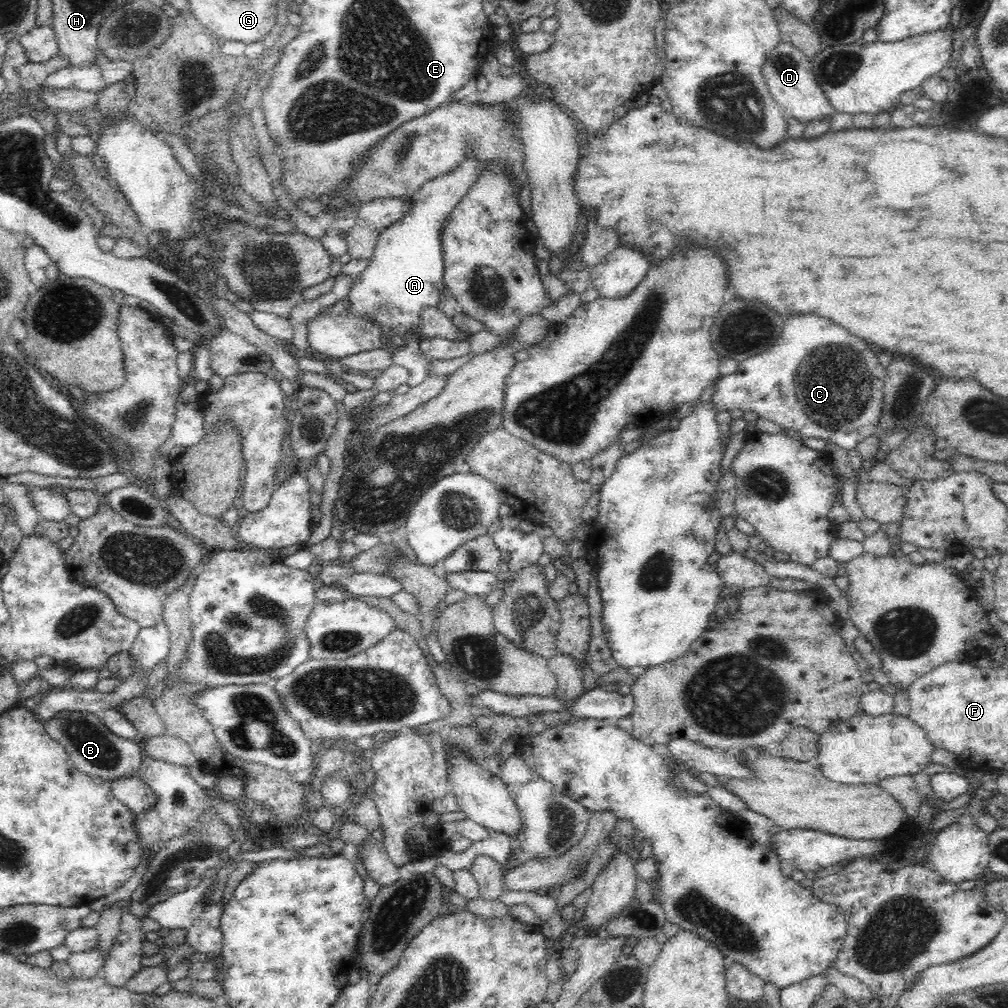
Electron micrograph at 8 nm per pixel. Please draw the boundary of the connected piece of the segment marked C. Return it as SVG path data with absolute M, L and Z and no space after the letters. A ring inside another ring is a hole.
M792 316L786 320L784 332L772 346L759 355L739 361L732 374L715 381L711 403L716 413L734 408L742 412L751 410L759 419L772 421L785 431L795 430L804 438L822 438L854 452L859 442L879 430L885 378L886 368L880 365L876 352L872 352L864 340L820 316Z

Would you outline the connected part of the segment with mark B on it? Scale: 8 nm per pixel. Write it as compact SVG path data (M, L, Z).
M60 712L43 723L48 736L66 749L71 764L81 772L108 781L138 776L143 762L142 748L134 740L126 740L112 733L101 715L88 712Z

